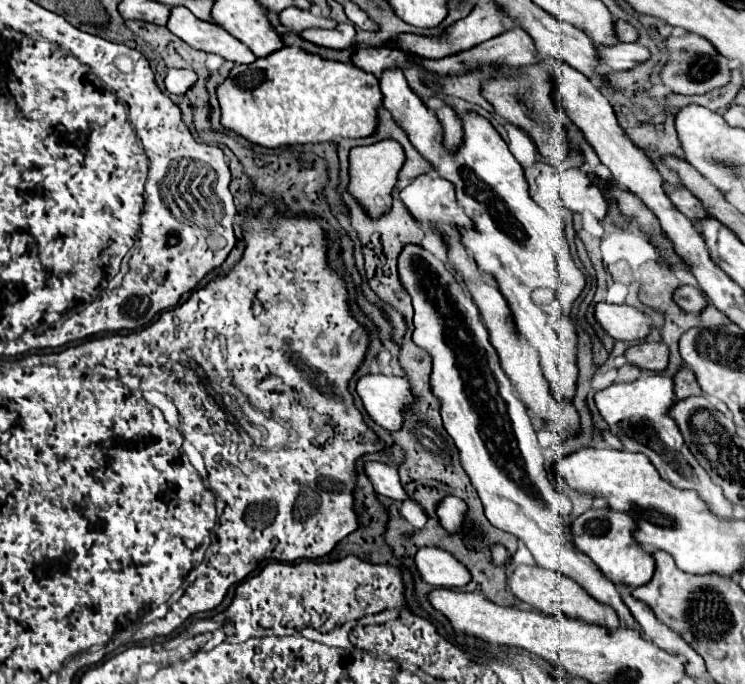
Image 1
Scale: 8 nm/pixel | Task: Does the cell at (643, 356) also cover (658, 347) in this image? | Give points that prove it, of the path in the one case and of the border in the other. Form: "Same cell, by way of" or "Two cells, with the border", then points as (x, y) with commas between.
Same cell, by way of (650, 349)

